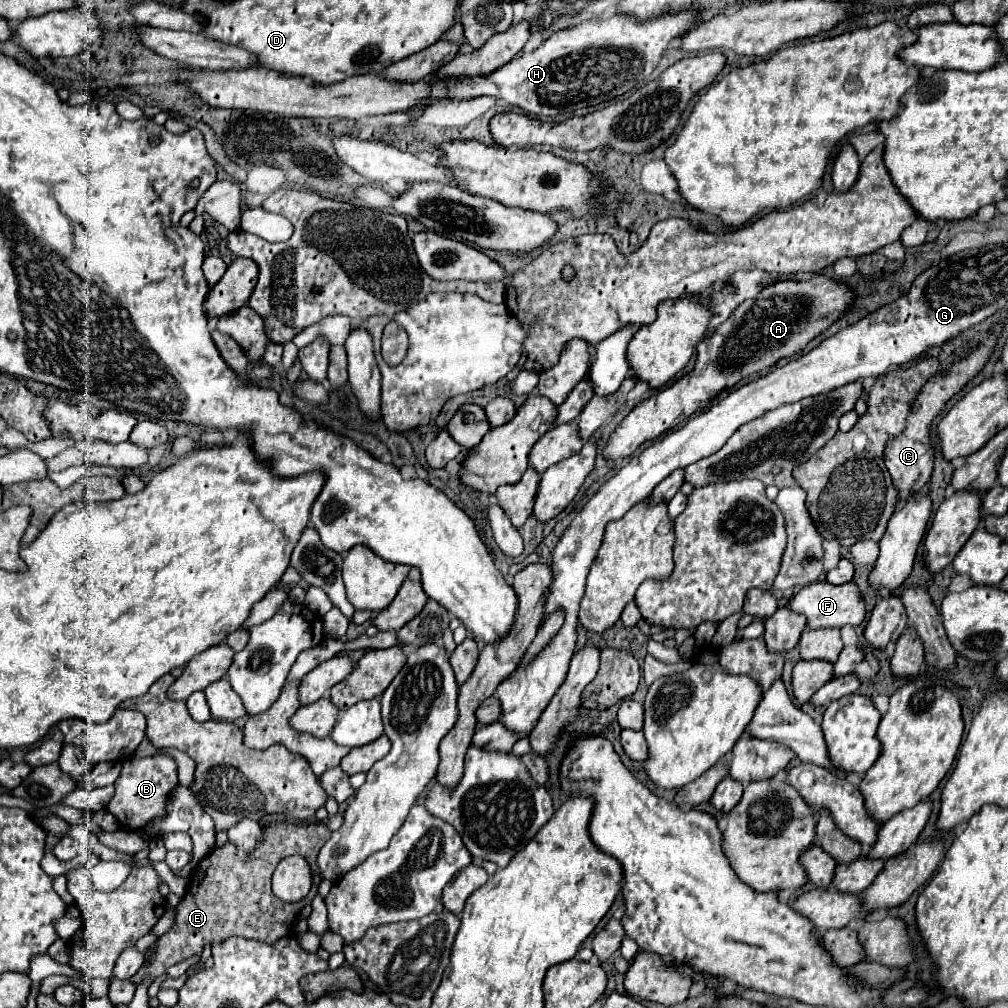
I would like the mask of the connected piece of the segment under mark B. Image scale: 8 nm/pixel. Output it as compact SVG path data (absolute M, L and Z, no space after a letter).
M155 755L145 759L127 759L123 763L123 771L115 783L115 795L107 805L107 811L115 815L119 827L127 831L141 831L145 829L155 817L163 817L165 805L173 789L179 785L177 781L177 763L171 755Z

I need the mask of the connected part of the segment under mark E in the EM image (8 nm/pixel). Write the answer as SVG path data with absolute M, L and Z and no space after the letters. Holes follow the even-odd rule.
M289 819L271 821L261 829L265 831L265 839L257 845L257 851L253 851L253 855L249 855L247 861L237 859L237 847L233 847L233 843L229 841L223 847L215 847L201 861L195 875L191 877L189 891L185 893L181 905L177 907L175 923L165 935L159 937L159 945L153 961L139 969L139 973L131 979L133 983L139 985L145 979L145 975L153 975L157 979L171 965L181 963L193 957L195 953L201 953L207 943L221 943L231 935L261 939L265 943L273 943L275 939L289 935L289 923L293 929L299 911L313 901L313 897L317 895L317 887L323 881L317 871L317 855L321 849L321 841L325 843L331 837L331 831L327 829L325 823L307 823L307 821L301 823ZM293 853L309 861L313 869L313 887L305 899L297 903L285 903L273 895L271 875L277 863Z

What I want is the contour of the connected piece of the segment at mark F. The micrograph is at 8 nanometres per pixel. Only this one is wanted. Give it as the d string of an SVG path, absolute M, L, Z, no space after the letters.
M827 581L811 583L803 587L789 603L791 611L797 611L807 617L809 629L825 629L825 627L843 627L843 625L859 625L865 619L865 603L857 583L849 581L845 585L831 585Z

